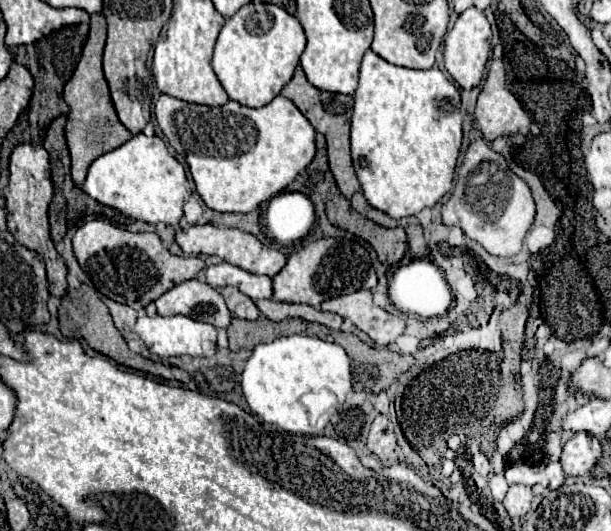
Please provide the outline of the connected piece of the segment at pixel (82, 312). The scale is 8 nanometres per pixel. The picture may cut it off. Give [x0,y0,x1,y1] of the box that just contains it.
[59,284,191,384]

